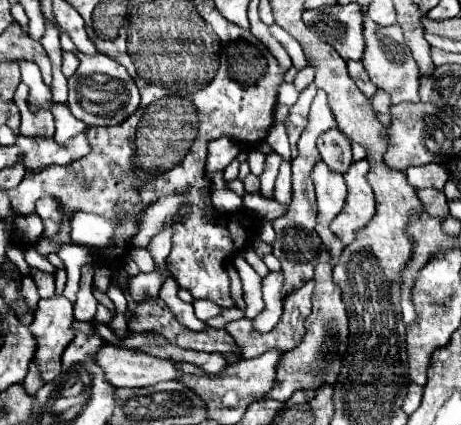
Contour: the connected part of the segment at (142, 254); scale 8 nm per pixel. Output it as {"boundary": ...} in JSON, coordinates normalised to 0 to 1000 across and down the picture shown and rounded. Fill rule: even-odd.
{"boundary":[[[317,584],[284,588],[282,602],[295,614],[306,640],[325,640],[336,633],[336,619]]]}

